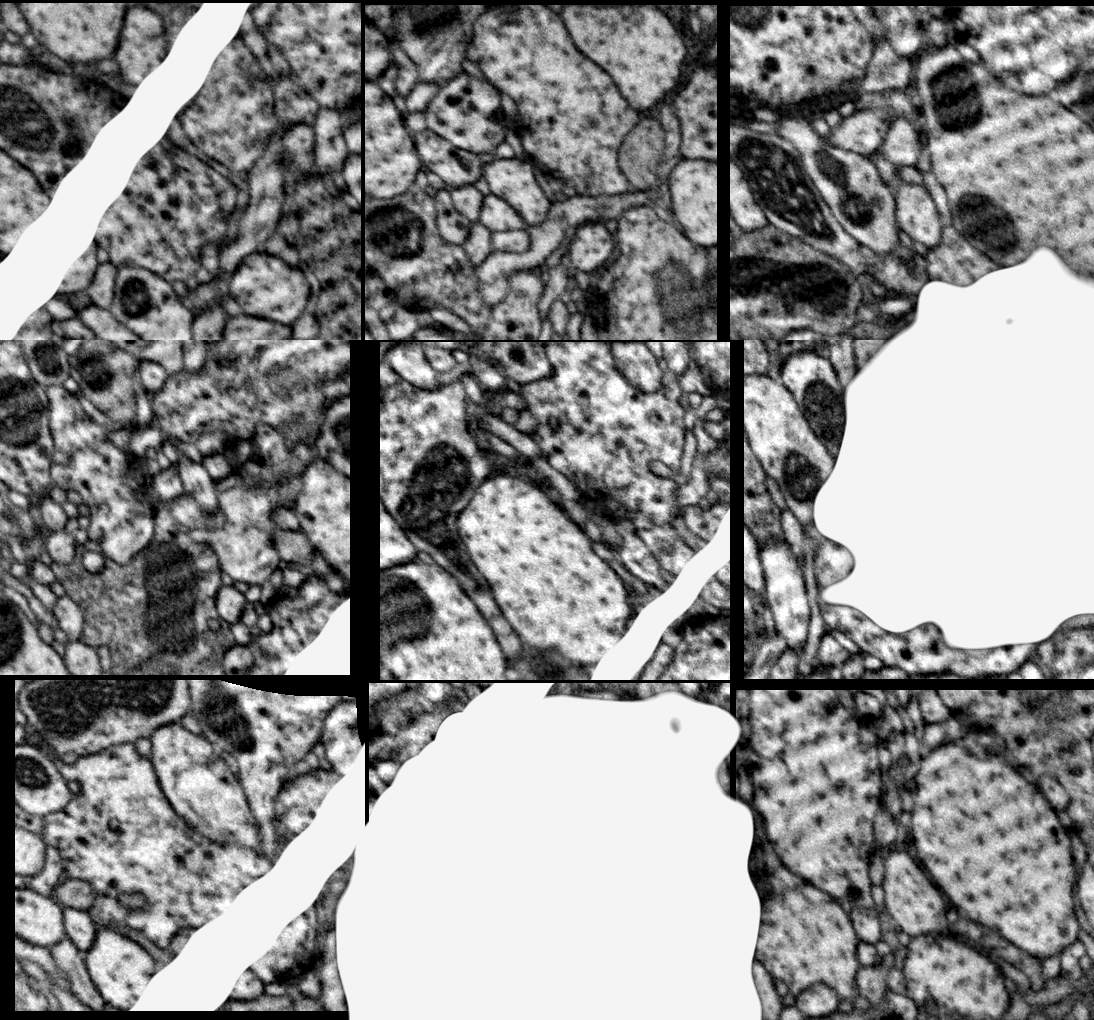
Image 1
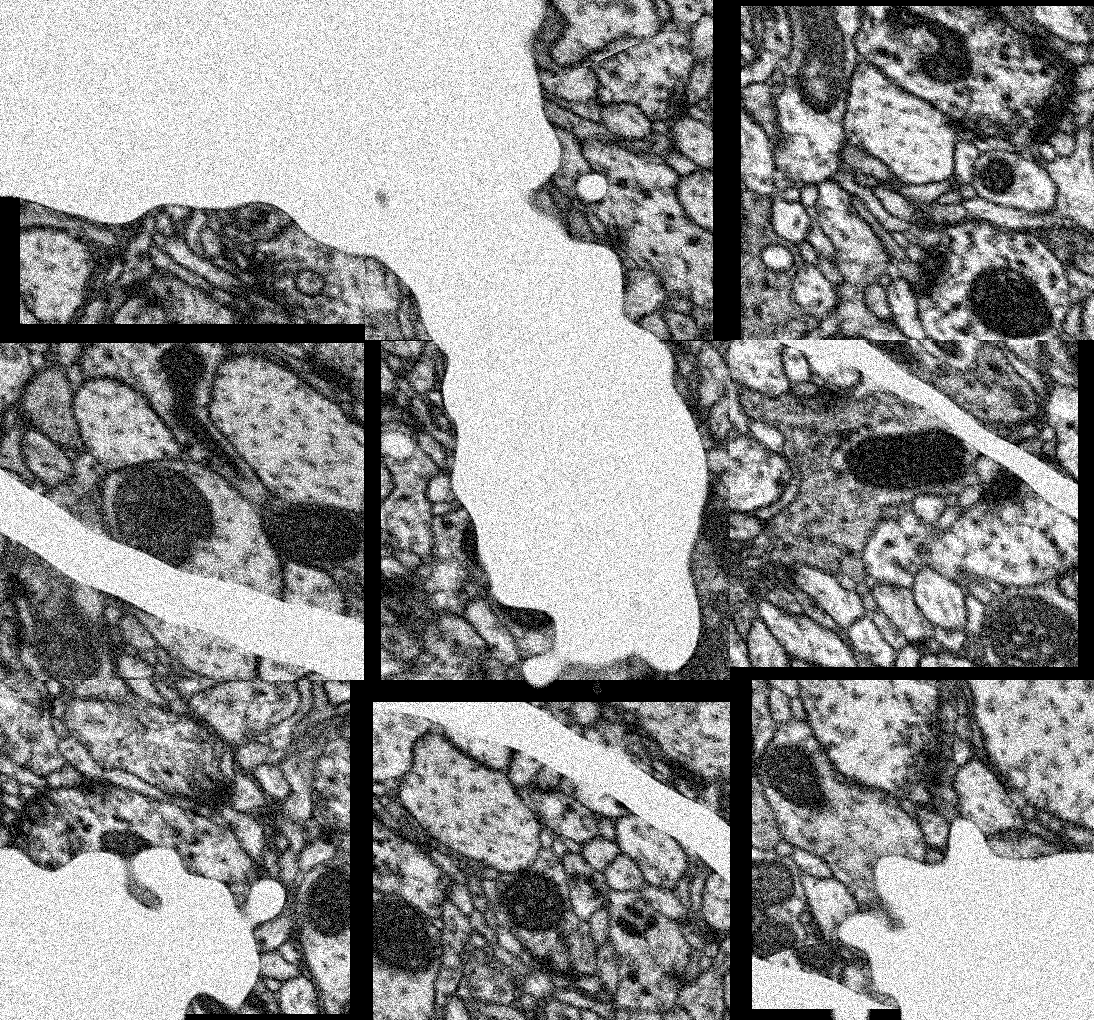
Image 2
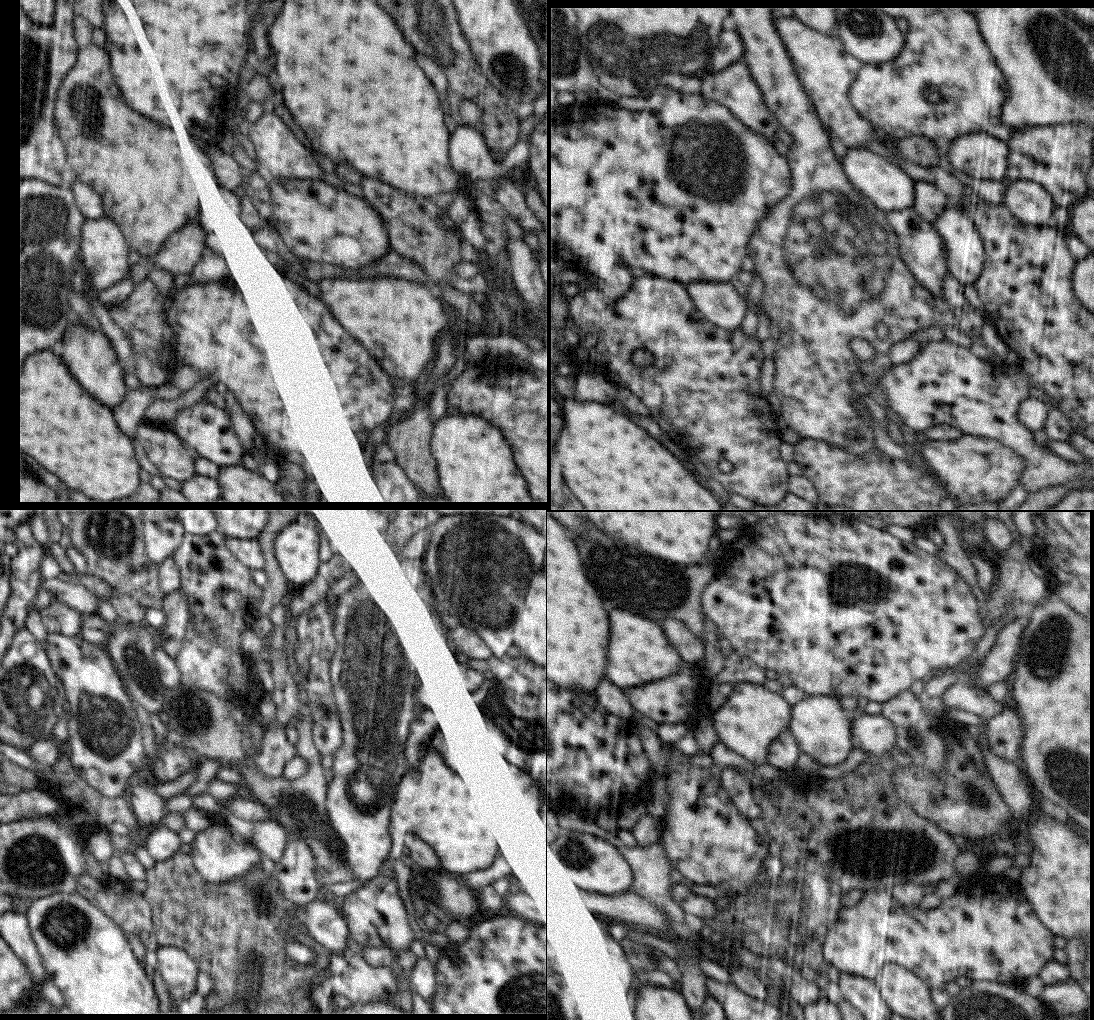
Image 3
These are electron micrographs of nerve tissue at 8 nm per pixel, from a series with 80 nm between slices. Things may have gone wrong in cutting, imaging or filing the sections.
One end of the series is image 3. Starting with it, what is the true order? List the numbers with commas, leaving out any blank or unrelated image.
3, 2, 1

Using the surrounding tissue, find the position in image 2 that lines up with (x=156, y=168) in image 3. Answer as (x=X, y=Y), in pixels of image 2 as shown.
(x=873, y=823)

